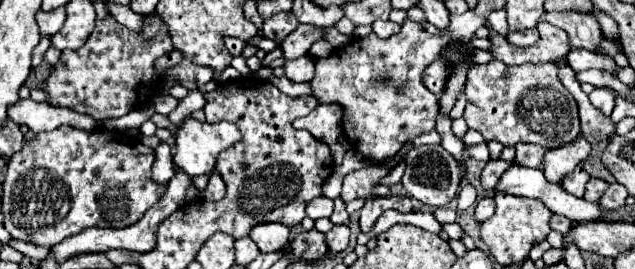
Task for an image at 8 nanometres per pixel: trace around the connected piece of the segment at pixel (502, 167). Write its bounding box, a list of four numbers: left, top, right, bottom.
[480,160,518,190]

